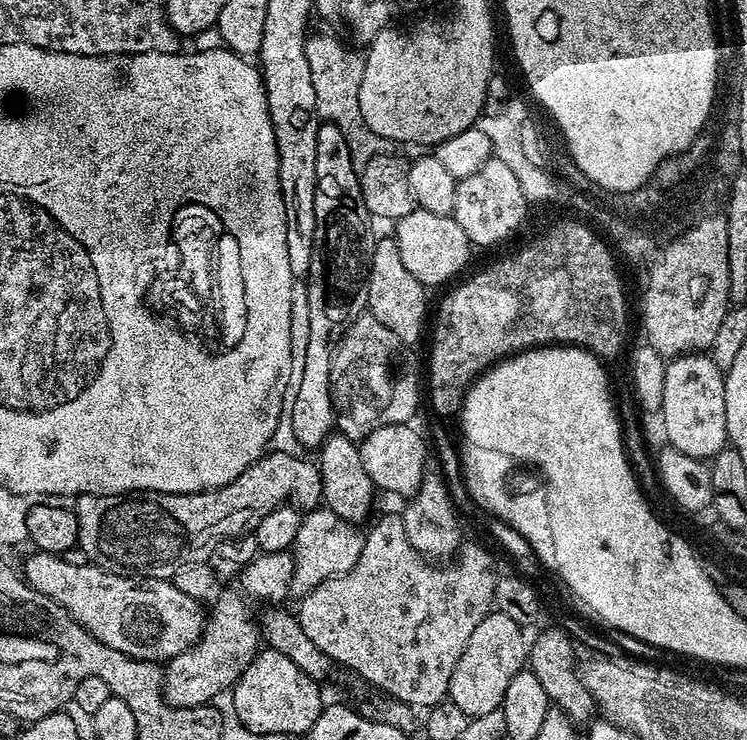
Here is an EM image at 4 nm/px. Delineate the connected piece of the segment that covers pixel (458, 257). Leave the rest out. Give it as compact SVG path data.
M413 207L410 214L395 221L394 228L394 239L398 254L402 254L402 263L425 286L444 284L451 276L458 275L467 266L468 255L474 252L473 245L466 238L466 230L462 230L456 220L451 216L430 214L425 208Z

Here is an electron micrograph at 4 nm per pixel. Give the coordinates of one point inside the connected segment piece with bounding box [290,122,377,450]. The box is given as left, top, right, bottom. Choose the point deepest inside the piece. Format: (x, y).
(337, 281)

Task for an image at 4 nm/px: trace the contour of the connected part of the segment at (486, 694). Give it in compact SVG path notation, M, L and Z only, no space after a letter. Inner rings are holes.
M499 610L489 612L482 622L474 629L474 634L470 634L470 642L466 642L466 650L462 650L462 658L458 658L458 666L454 666L454 674L450 676L450 686L448 687L447 699L454 702L454 706L462 709L462 714L468 717L481 716L491 712L501 711L506 689L510 686L510 681L514 674L518 674L525 667L528 659L529 641L524 641L525 629L510 614L502 614Z

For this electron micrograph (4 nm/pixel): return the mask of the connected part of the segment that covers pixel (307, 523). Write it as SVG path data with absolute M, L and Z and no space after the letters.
M323 506L309 509L300 520L298 535L291 548L294 574L291 575L289 593L303 598L331 577L341 576L357 564L365 548L365 531L355 524L338 518Z

